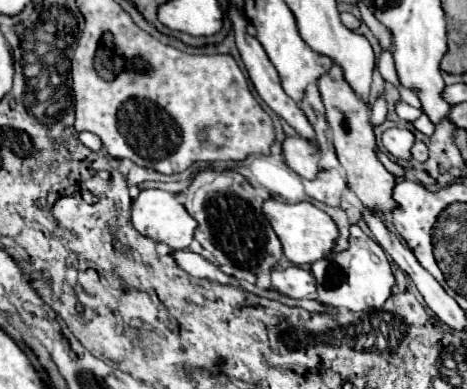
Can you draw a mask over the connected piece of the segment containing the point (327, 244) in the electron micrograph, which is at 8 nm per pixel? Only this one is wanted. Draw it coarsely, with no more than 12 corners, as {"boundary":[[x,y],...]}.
{"boundary":[[265,200],[295,266],[335,248],[337,224],[311,202]]}

